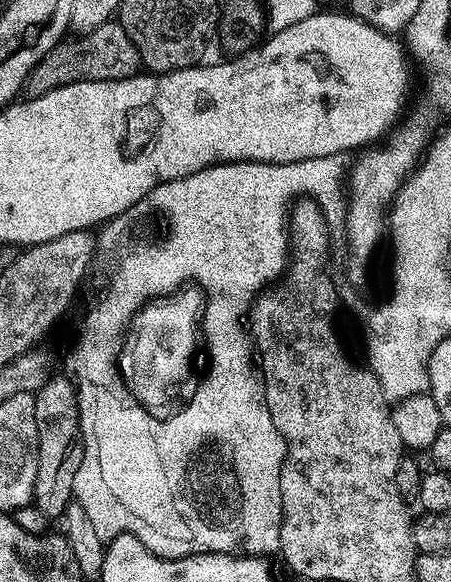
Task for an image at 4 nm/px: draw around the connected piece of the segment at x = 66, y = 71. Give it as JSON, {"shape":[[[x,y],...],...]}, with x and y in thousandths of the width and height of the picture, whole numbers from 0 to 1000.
{"shape":[[[262,36],[222,43],[222,50],[204,50],[204,57],[155,64],[126,77],[98,96],[71,119],[58,136],[55,168],[98,167],[115,153],[133,153],[142,146],[160,146],[177,139],[257,139],[308,127],[317,113],[313,93],[302,77],[284,64]]]}

